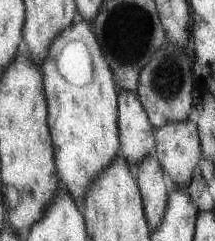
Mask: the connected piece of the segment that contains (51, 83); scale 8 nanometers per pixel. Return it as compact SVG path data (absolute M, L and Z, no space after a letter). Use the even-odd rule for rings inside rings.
M77 18L70 26L66 26L46 50L46 58L39 66L42 75L44 98L46 98L47 125L50 132L55 174L60 185L68 191L72 200L82 208L82 196L90 182L116 158L118 155L118 114L116 91L117 84L113 81L112 71L101 53L98 41L92 34L91 23ZM66 42L84 44L88 48L90 60L90 88L80 86L66 86L60 78L54 58L60 54Z

